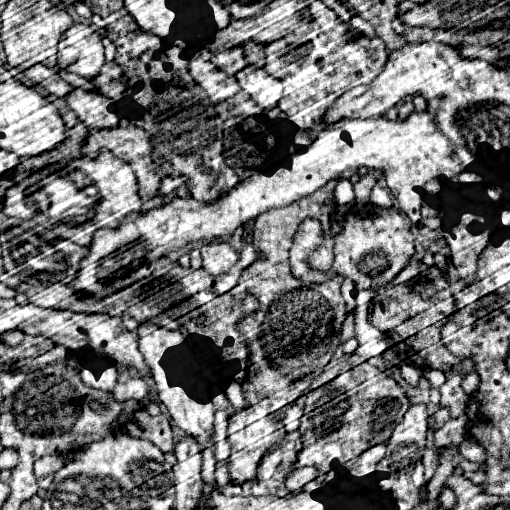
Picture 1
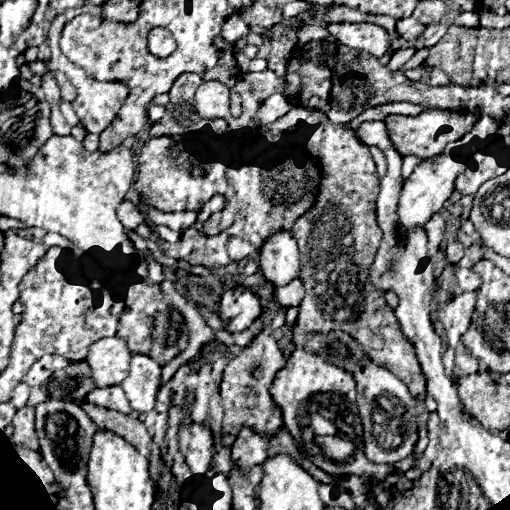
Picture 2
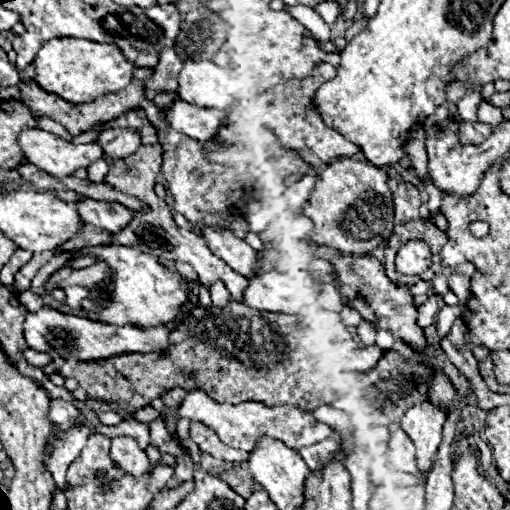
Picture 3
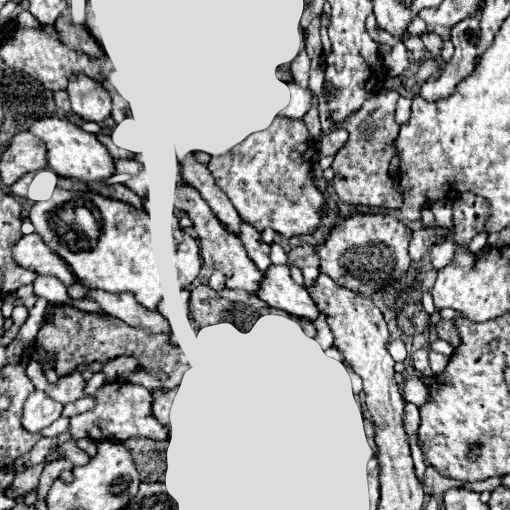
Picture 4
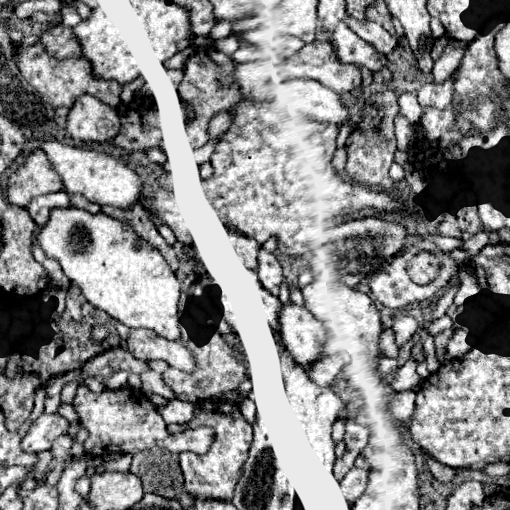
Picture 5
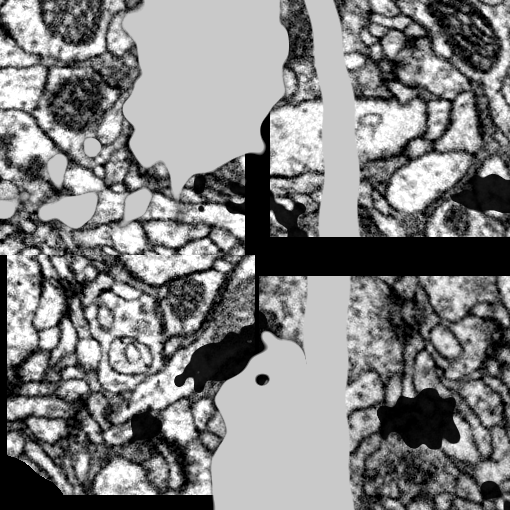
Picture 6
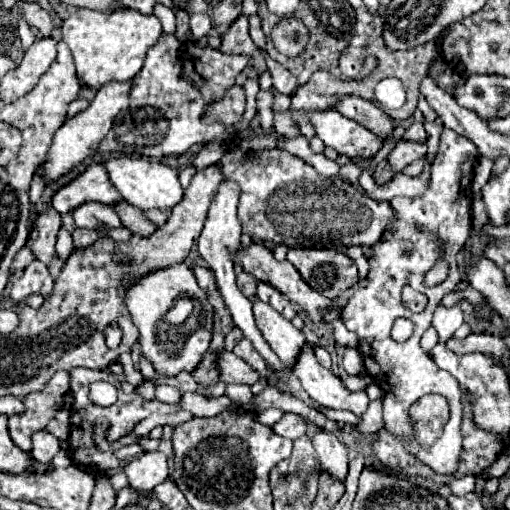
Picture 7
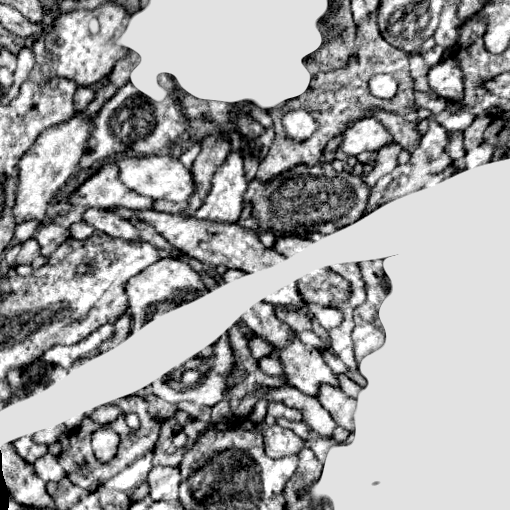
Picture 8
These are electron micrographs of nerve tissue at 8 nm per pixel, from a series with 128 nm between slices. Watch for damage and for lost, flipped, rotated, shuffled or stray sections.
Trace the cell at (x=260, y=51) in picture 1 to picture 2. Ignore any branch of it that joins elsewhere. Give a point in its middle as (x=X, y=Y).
(x=72, y=383)

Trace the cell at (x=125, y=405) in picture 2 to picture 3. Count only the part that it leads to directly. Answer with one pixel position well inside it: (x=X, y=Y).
(x=167, y=72)

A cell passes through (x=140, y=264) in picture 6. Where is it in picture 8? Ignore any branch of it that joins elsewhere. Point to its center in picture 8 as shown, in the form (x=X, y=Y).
(x=230, y=246)

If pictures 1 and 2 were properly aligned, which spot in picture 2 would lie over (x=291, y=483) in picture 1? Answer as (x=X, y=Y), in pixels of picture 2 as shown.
(x=411, y=85)

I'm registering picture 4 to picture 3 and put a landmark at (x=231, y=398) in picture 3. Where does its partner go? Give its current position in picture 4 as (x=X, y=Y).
(x=176, y=374)

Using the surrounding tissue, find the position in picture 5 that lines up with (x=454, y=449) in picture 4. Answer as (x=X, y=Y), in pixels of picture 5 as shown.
(x=455, y=437)

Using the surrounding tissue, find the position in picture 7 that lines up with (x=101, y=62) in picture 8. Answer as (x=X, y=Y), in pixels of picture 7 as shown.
(x=107, y=75)

